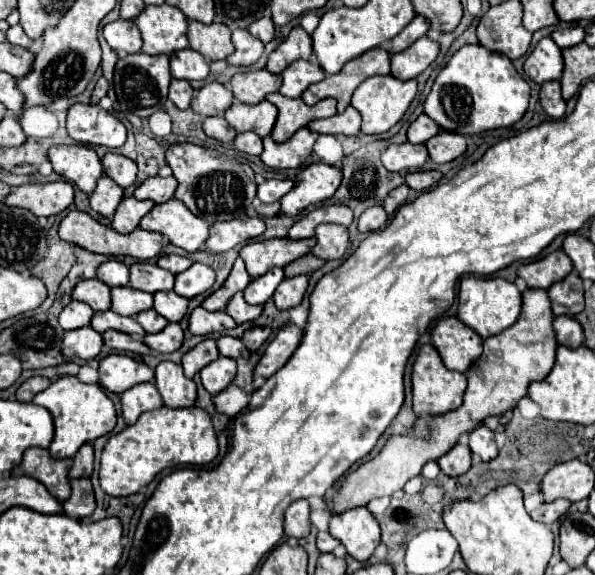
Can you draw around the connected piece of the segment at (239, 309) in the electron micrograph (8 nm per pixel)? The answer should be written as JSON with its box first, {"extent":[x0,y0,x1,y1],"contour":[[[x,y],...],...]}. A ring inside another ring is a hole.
{"extent":[226,293,264,325],"contour":[[[236,293],[236,295],[230,299],[230,303],[228,303],[228,307],[226,307],[226,313],[232,315],[232,319],[240,325],[240,323],[248,323],[248,321],[258,319],[260,313],[262,313],[262,309],[264,309],[264,307],[260,307],[260,305],[248,305],[248,303],[244,301],[242,293]]]}

